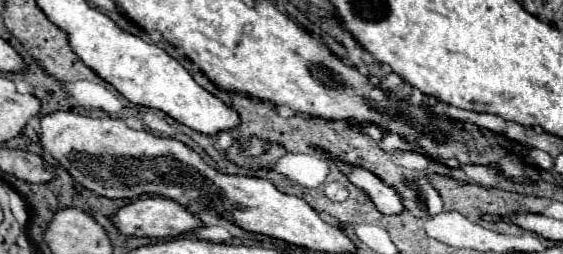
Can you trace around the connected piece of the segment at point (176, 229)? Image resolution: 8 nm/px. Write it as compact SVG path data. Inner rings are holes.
M147 196L147 198L139 198L127 206L123 206L121 210L117 210L113 214L113 224L117 226L119 234L123 236L135 236L135 238L175 238L183 232L195 230L201 226L201 222L181 204L177 204L175 200L163 198L163 196Z

